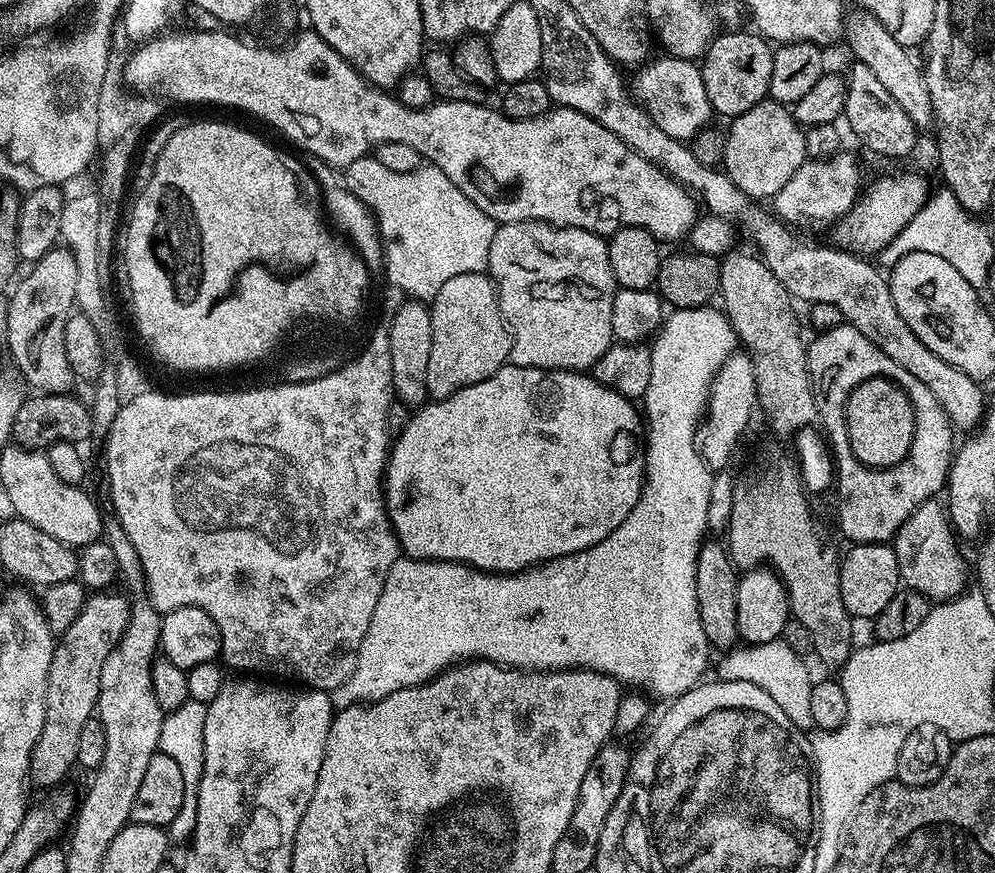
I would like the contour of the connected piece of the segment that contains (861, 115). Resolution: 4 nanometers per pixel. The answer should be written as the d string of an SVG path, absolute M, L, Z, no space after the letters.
M853 63L852 77L847 77L848 92L844 96L843 119L848 119L848 124L852 127L852 132L869 148L872 152L877 152L880 156L904 156L916 144L918 129L916 124L906 114L906 110L898 104L894 94L878 82L874 70L870 70L866 65Z

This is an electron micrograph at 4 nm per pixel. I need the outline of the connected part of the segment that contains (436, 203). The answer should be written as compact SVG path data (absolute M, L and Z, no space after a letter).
M365 154L350 162L346 169L348 191L356 195L363 204L367 204L380 229L380 243L384 249L382 272L388 275L393 289L399 290L405 297L415 298L421 302L431 301L458 274L467 272L484 272L488 263L488 247L497 225L480 209L442 170L430 163L417 166L409 172L390 170L382 166L375 155Z

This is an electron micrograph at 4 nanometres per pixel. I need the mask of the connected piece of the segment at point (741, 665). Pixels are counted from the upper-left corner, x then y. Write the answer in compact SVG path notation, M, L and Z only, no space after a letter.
M784 639L771 640L761 644L748 644L736 656L736 669L730 672L731 679L745 680L770 694L778 706L782 706L782 714L794 722L794 726L801 730L812 728L810 718L810 690L813 677L808 677L808 668L804 665L805 657L799 652L790 650Z

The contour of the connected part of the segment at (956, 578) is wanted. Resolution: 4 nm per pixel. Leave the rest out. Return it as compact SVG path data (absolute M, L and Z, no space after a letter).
M931 498L922 501L910 514L910 518L902 522L894 537L894 547L903 587L913 593L920 593L929 601L943 602L955 600L969 587L970 568L964 565L964 556L958 552L952 538L954 530L950 525L949 513L937 500Z

